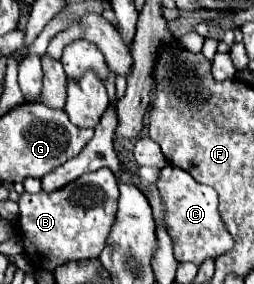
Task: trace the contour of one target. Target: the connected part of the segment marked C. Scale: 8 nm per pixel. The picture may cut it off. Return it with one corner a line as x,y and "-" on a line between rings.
175,165
161,169
157,187
161,189
161,197
165,201
165,213
169,215
169,233
173,235
175,259
179,263
191,261
195,265
201,265
207,257
219,257
233,247
233,239
229,237
219,215
217,193
211,187
197,183
187,171

